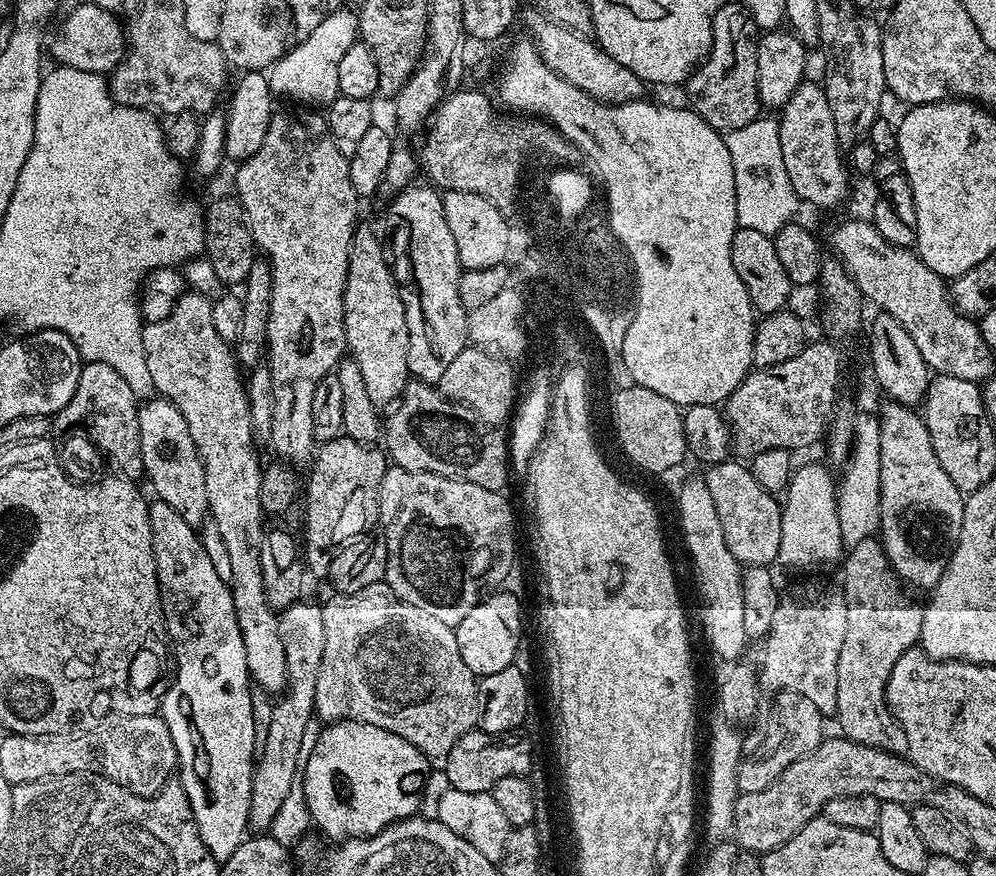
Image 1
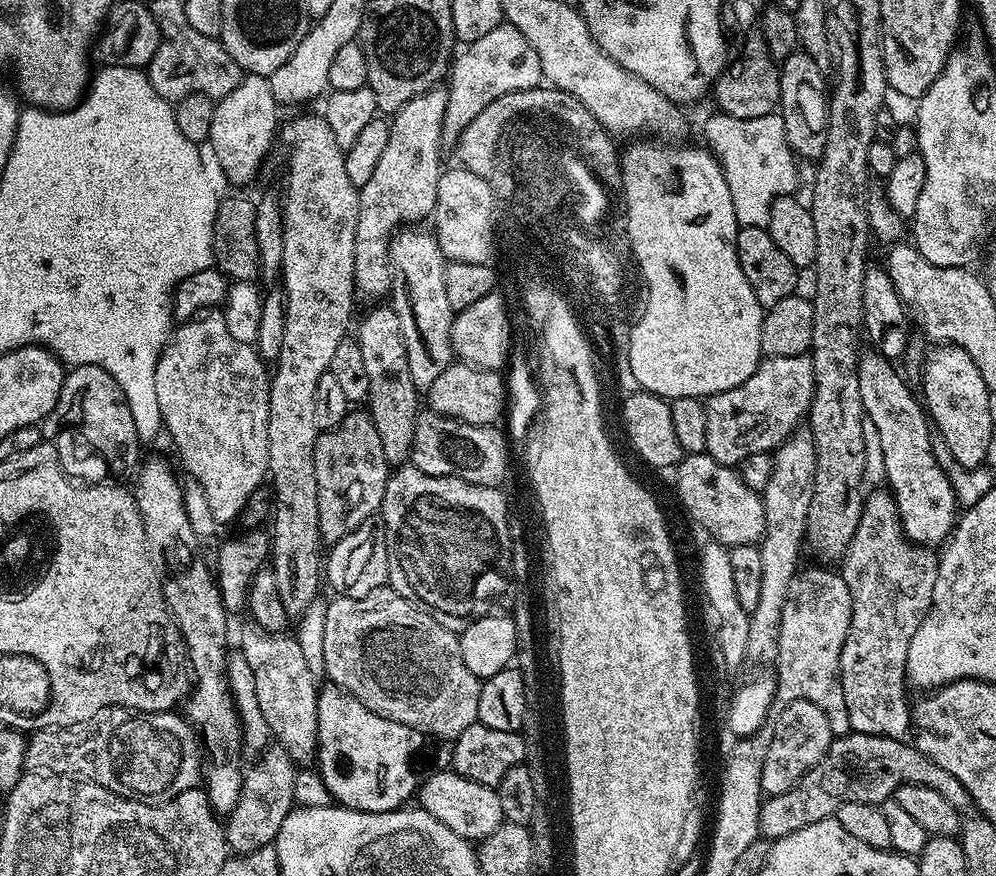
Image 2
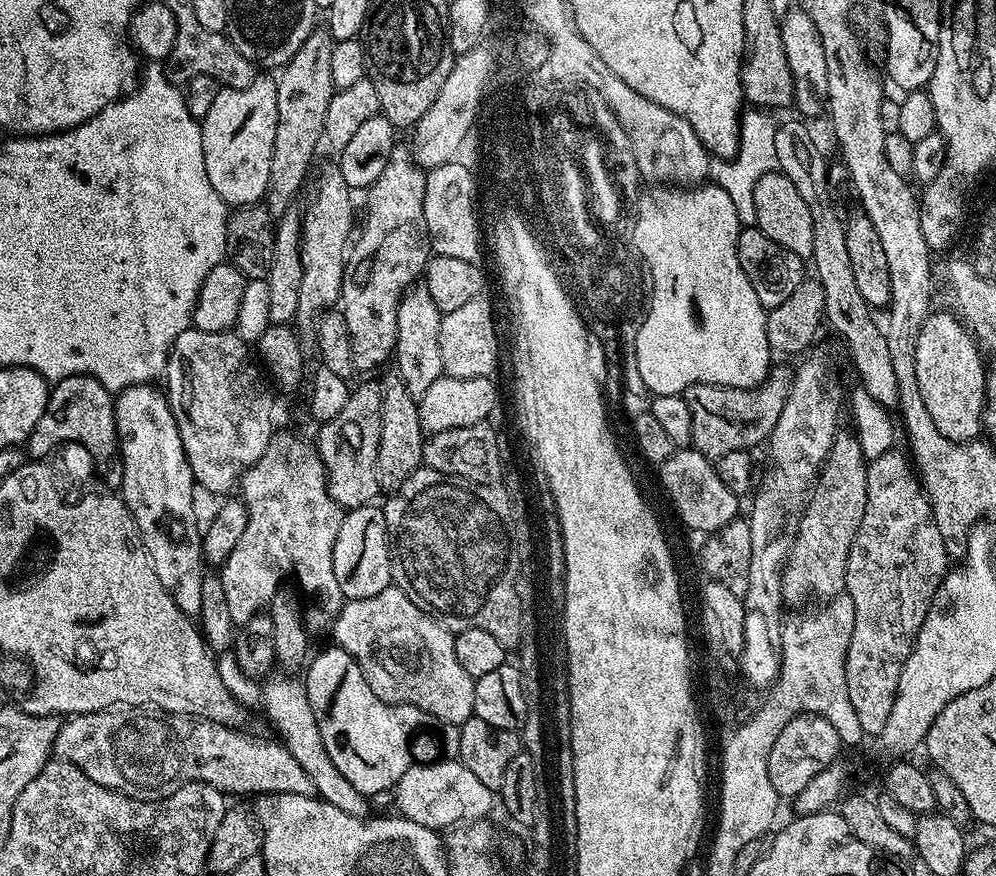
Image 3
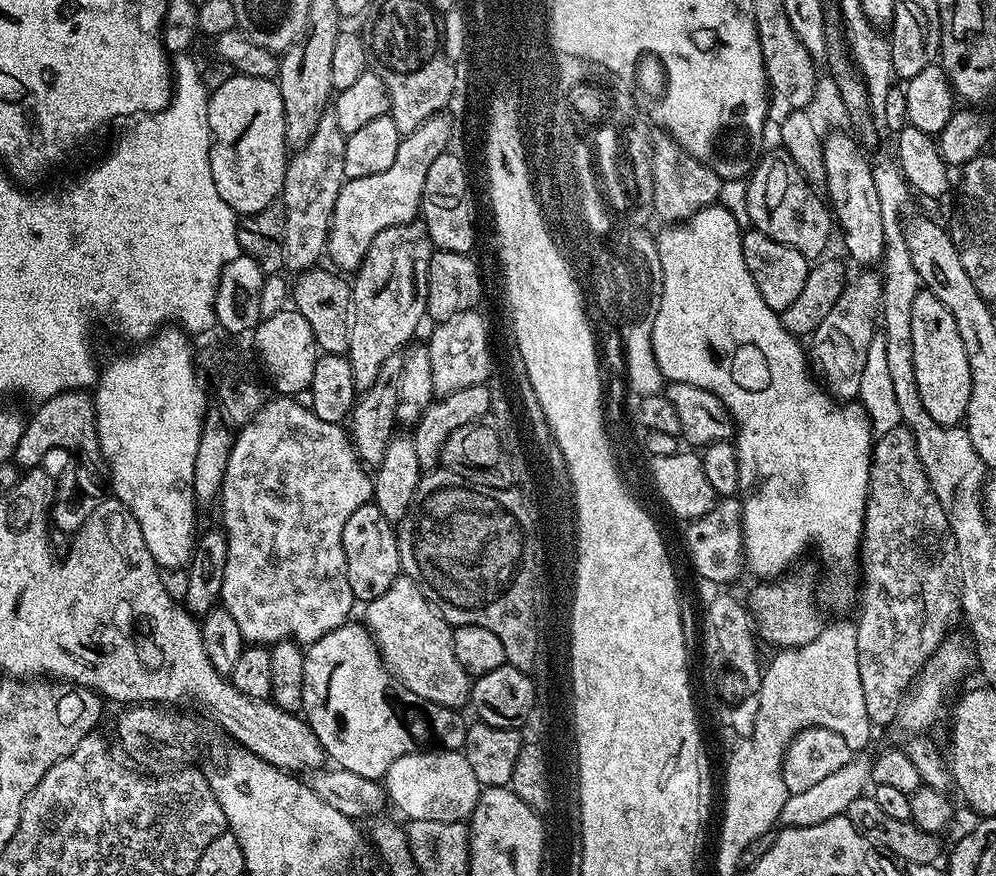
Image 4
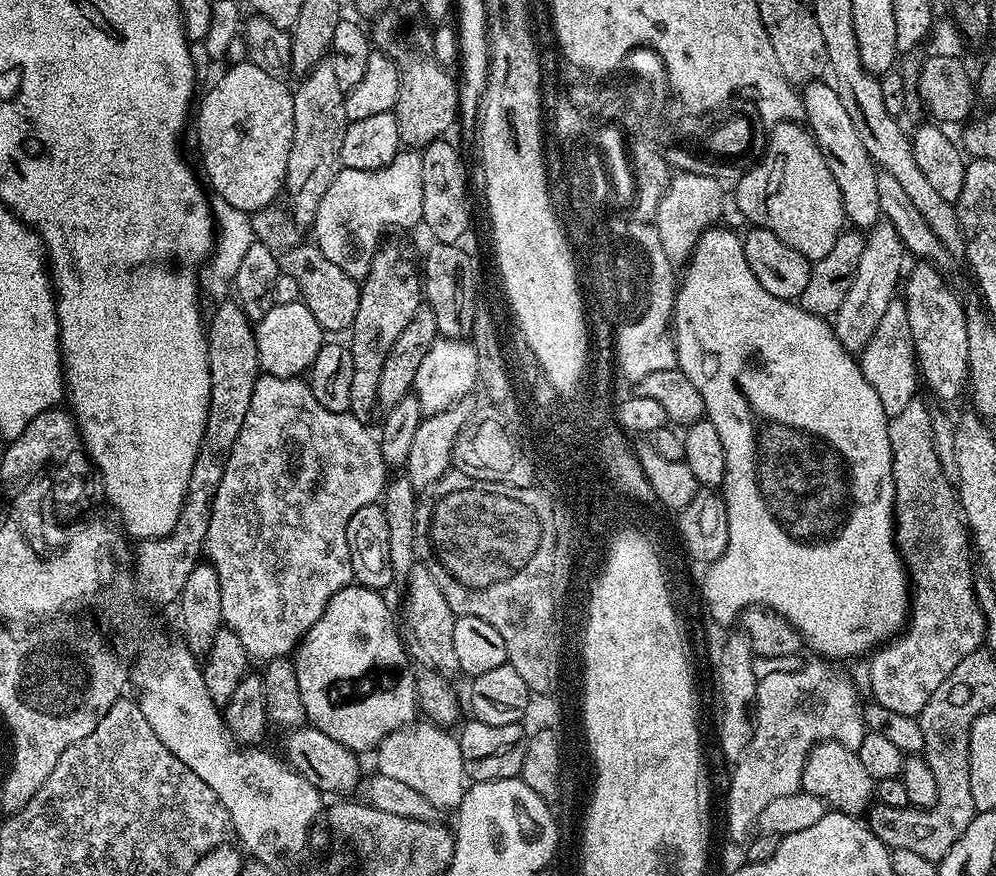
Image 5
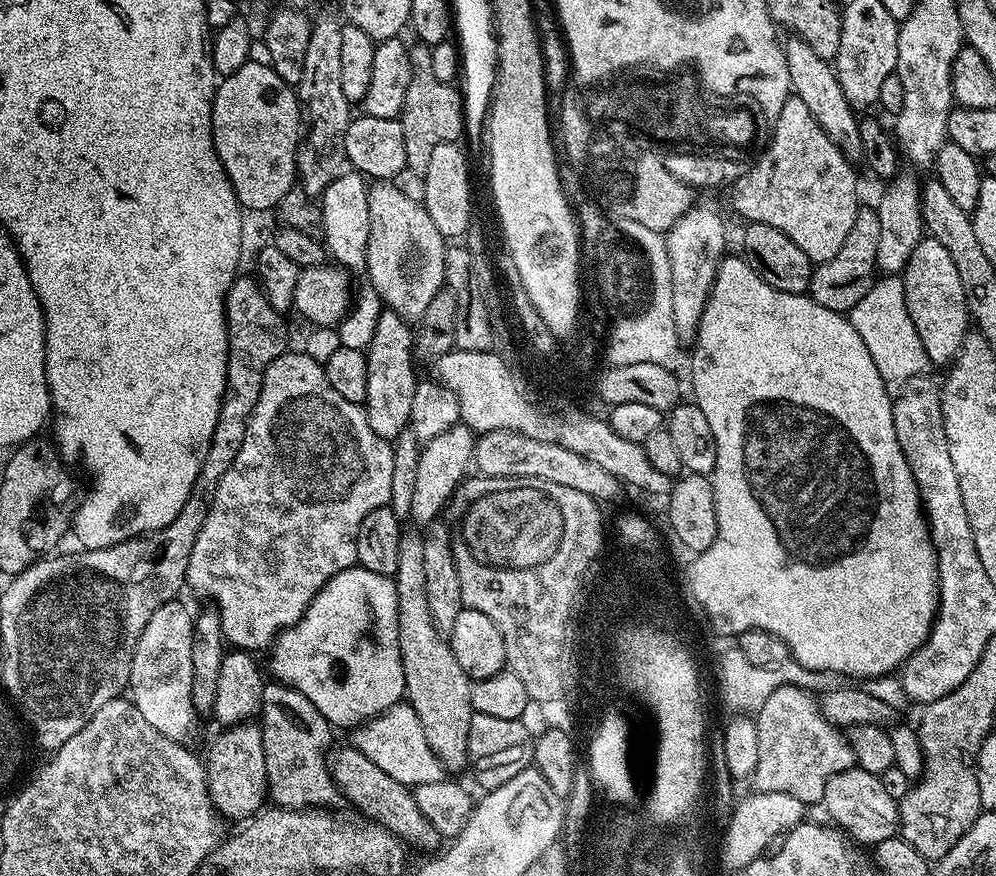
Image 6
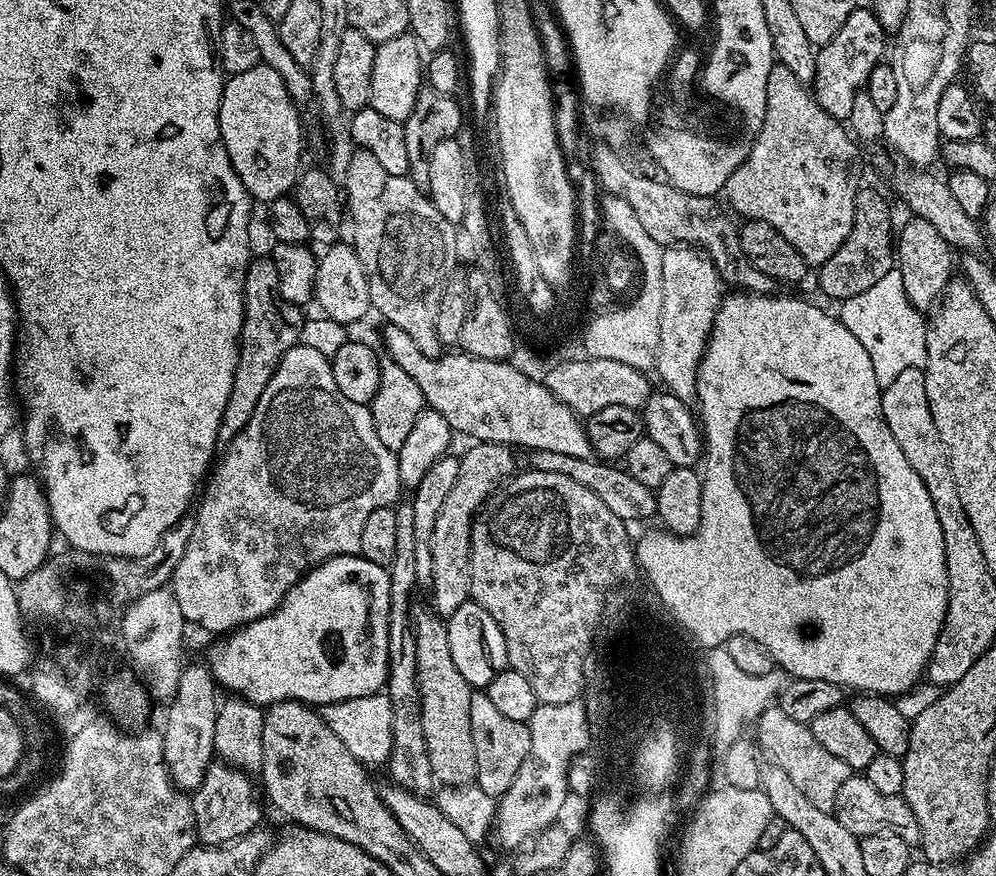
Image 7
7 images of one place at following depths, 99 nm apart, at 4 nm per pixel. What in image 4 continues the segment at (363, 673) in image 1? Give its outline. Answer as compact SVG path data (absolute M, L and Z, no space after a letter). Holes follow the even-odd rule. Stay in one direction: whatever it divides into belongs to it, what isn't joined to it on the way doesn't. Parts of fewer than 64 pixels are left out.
M401 574L396 581L377 600L367 601L362 617L363 623L372 633L372 640L380 652L380 659L384 661L385 668L391 675L406 686L418 698L428 701L429 704L441 704L444 708L463 709L470 700L470 677L466 670L462 670L462 662L454 658L454 642L452 641L453 625L448 624L434 605L429 602L419 583L413 577Z

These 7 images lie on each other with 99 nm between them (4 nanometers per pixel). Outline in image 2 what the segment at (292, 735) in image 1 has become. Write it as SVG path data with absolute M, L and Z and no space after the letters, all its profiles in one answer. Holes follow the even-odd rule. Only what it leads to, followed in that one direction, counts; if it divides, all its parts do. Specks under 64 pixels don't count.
M272 742L255 758L257 760L253 768L243 769L238 802L227 813L223 825L224 842L236 854L272 844L278 830L282 830L282 822L286 822L286 814L290 814L296 804L294 782L298 766L290 754L286 754L284 747Z

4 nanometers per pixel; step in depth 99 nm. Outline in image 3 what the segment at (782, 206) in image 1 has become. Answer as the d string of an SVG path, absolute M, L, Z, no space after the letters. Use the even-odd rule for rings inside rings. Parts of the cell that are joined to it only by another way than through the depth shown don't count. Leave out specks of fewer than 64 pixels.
M748 110L740 117L740 144L729 159L709 159L708 174L711 183L717 184L726 194L730 194L730 202L734 202L734 211L738 213L741 225L752 226L756 222L754 210L754 186L758 180L776 168L774 154L774 134L777 121L771 120L764 110ZM752 111L752 112L748 112Z

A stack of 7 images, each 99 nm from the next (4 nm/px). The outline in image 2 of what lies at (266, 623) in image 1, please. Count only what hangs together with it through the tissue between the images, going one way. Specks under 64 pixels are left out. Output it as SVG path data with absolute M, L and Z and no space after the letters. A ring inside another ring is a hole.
M204 314L199 318L185 320L169 336L162 354L158 358L158 366L154 370L154 387L158 393L158 410L162 428L165 433L172 435L172 440L176 443L176 448L180 451L180 460L184 463L184 468L188 471L187 475L200 483L202 490L206 492L206 502L210 502L210 510L214 514L217 524L227 526L231 520L241 519L246 502L254 490L258 490L265 483L269 475L268 470L268 435L266 426L268 425L268 411L270 410L270 370L266 363L261 359L253 345L246 342L238 342L230 330L226 330L226 322L223 315ZM255 626L240 636L239 651L244 652L254 672L259 709L275 741L284 747L286 754L297 766L308 766L317 759L318 745L318 683L308 669L308 656L292 634L273 634Z

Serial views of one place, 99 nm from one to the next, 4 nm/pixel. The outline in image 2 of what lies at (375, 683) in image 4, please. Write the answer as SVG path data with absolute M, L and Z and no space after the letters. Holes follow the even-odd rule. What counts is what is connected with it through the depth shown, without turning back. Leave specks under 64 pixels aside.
M339 686L327 687L321 687L316 698L318 773L339 807L359 812L393 812L417 795L420 771L431 774L449 767L451 747L428 742L424 748L426 737L417 728L369 712L361 700Z

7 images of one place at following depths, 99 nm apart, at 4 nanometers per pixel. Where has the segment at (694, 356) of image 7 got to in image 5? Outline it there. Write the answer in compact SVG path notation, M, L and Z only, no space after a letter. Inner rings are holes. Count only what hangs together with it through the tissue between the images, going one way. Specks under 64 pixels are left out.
M677 171L668 181L668 189L658 202L654 225L661 239L666 257L675 266L687 265L692 259L692 251L702 238L706 229L713 227L721 219L726 193L712 174L701 174L699 171Z

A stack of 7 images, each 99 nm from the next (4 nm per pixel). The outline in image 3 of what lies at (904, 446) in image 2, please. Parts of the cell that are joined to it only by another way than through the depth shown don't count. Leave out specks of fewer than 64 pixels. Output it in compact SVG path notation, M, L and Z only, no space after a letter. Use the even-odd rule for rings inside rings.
M803 119L788 120L777 123L774 134L774 154L776 155L776 168L784 173L790 182L794 182L794 190L802 194L802 202L810 206L810 218L814 218L814 250L810 257L811 263L816 263L815 279L819 280L822 290L826 294L826 306L824 307L825 321L836 327L837 332L848 343L848 352L852 355L852 364L856 367L856 372L860 375L861 385L866 386L885 408L892 410L897 407L898 384L894 379L894 366L890 363L890 349L886 347L884 328L876 325L873 309L869 308L866 298L858 291L858 286L854 279L854 269L850 267L850 253L846 250L846 234L844 233L845 221L836 214L836 206L832 202L832 194L828 182L828 169L830 167L826 155L813 145L810 138L808 124Z

